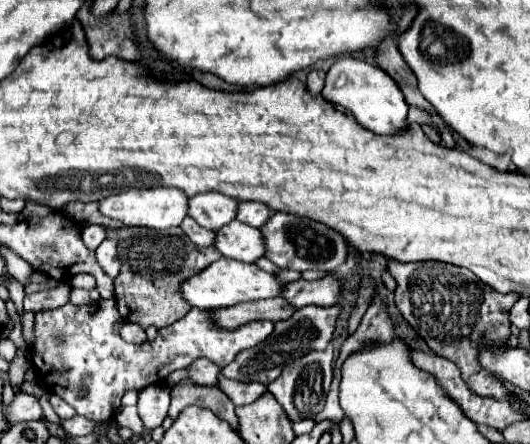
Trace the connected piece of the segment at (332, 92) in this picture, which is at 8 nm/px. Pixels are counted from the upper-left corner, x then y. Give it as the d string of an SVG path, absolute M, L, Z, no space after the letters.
M351 56L339 58L327 72L325 88L321 94L323 94L323 98L327 98L327 102L341 104L347 110L351 110L353 116L357 118L357 122L361 122L367 130L371 130L375 134L393 136L393 134L405 132L409 128L409 122L407 122L409 106L407 106L399 86L393 82L393 78L387 72L383 72L381 68L371 66L367 62L361 62L357 58L351 58Z

